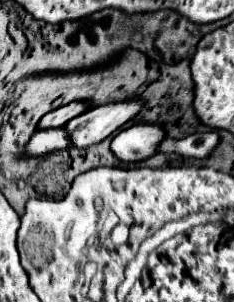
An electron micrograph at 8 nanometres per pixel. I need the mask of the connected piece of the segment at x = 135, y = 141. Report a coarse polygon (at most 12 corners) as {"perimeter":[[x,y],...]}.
{"perimeter":[[131,125],[111,141],[119,161],[137,163],[155,155],[165,139],[161,127]]}

